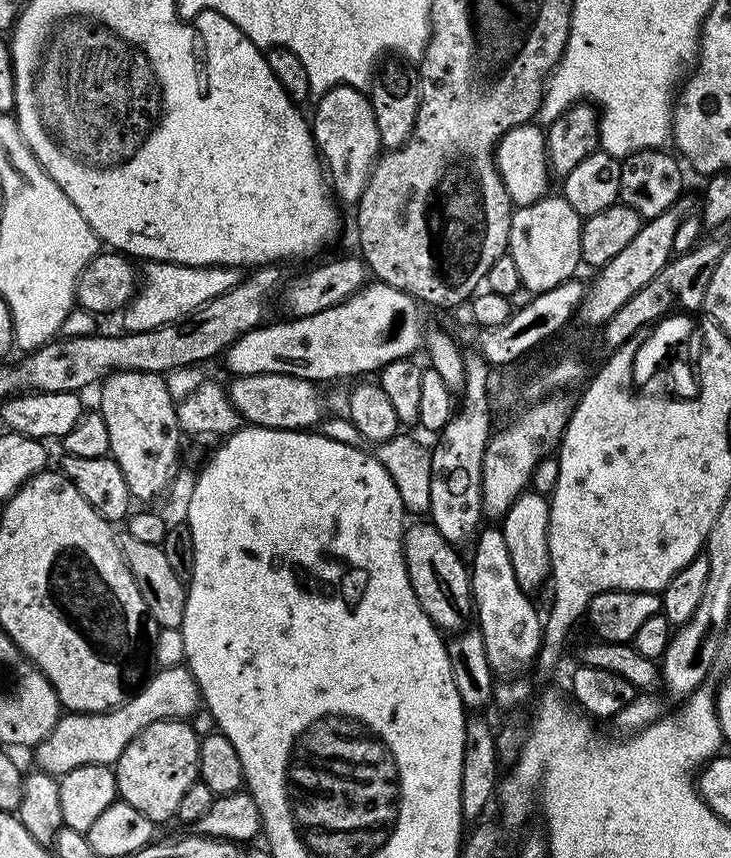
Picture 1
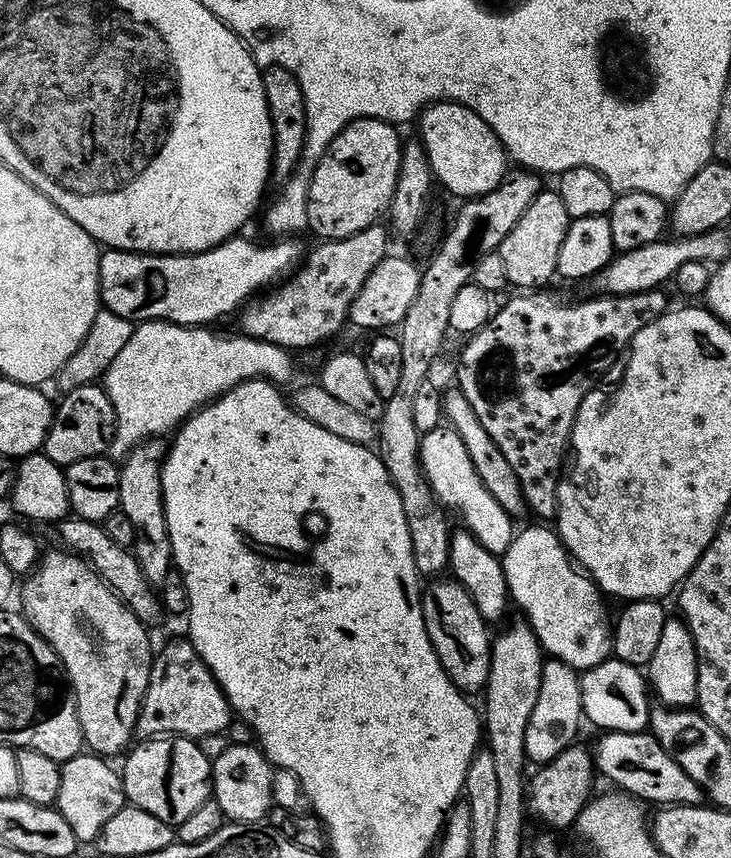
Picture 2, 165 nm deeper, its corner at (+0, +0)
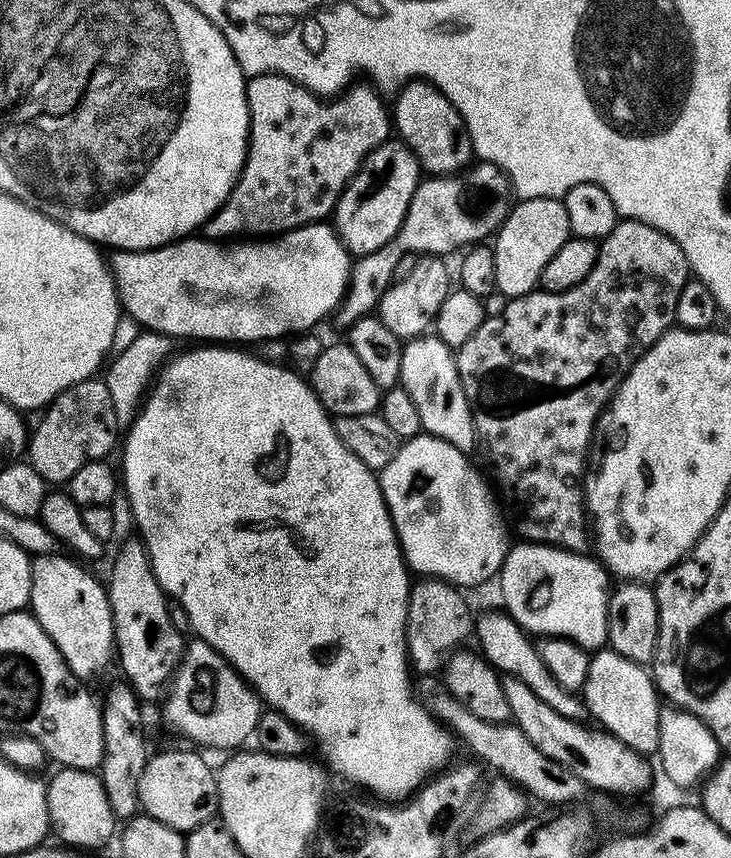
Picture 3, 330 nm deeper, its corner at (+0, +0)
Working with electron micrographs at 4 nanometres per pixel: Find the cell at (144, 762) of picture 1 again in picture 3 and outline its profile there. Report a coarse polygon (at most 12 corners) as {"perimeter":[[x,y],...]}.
{"perimeter":[[196,752],[149,755],[140,812],[182,834],[220,811]]}

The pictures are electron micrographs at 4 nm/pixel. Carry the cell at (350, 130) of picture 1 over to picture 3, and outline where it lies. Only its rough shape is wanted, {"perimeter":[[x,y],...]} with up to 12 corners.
{"perimeter":[[403,142],[380,144],[336,200],[353,257],[398,234],[422,179]]}

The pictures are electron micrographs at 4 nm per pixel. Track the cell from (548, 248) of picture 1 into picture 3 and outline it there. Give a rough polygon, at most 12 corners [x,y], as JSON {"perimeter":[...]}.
{"perimeter":[[563,199],[520,200],[495,233],[497,293],[537,291],[571,236]]}

